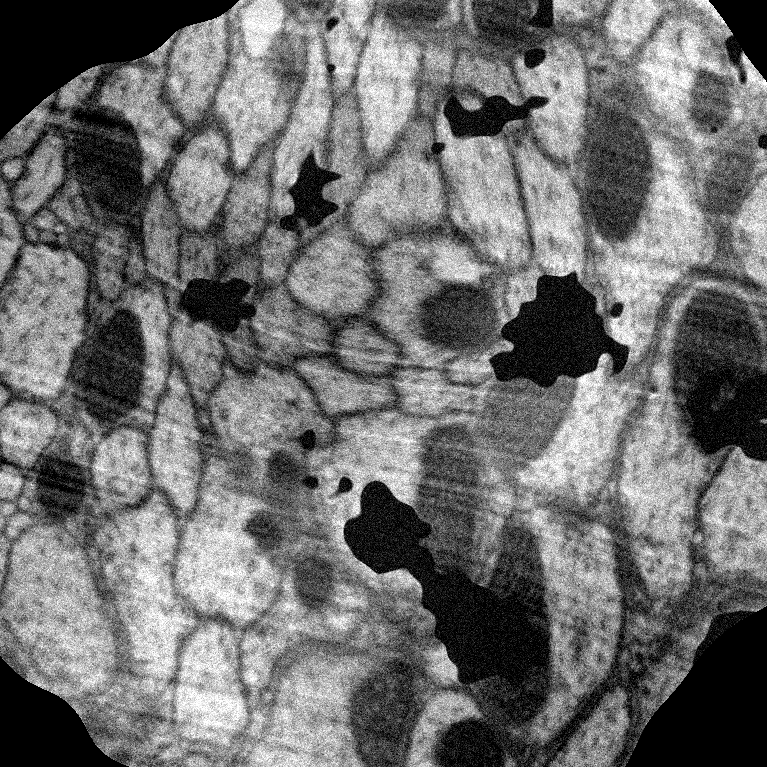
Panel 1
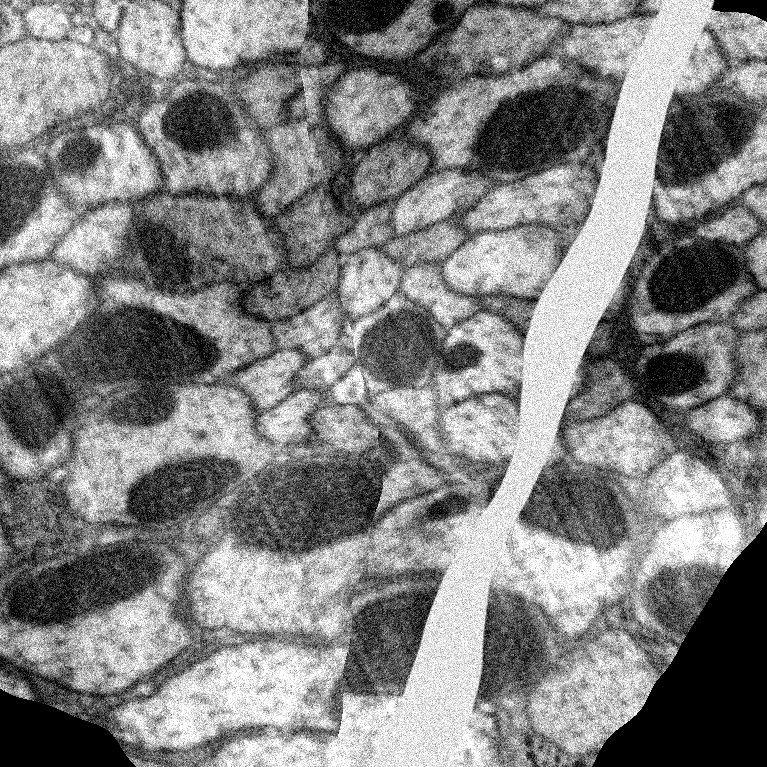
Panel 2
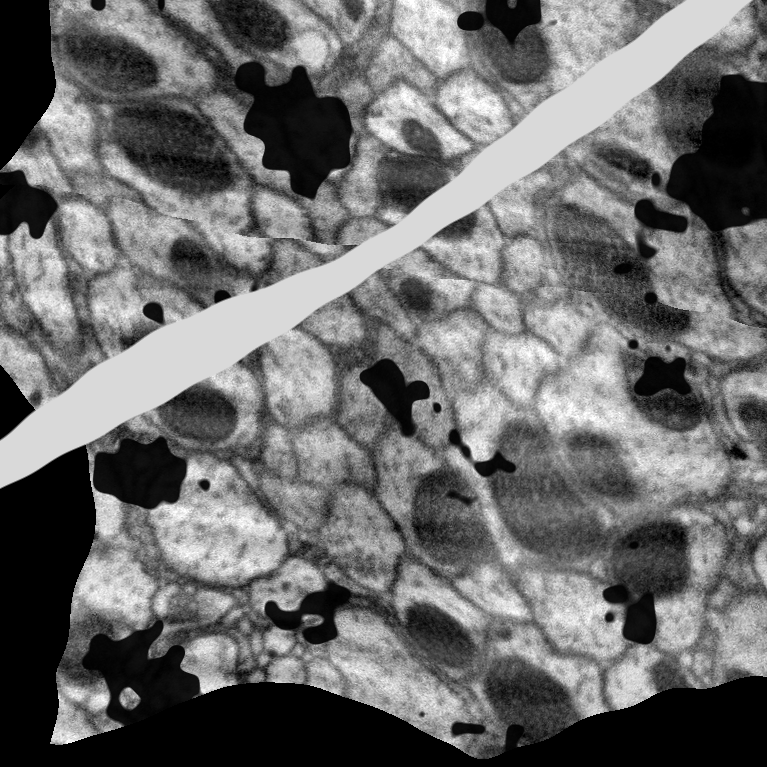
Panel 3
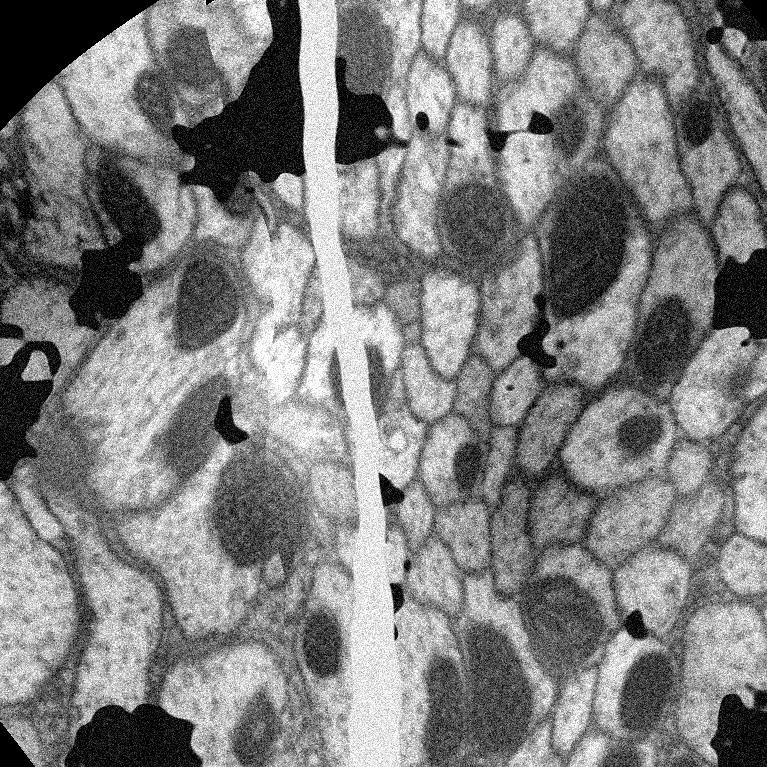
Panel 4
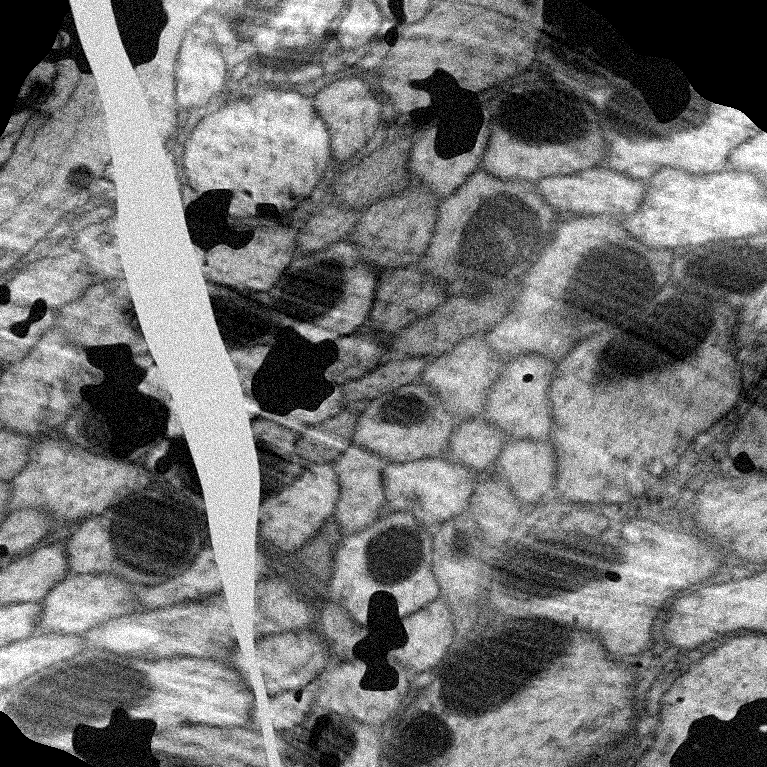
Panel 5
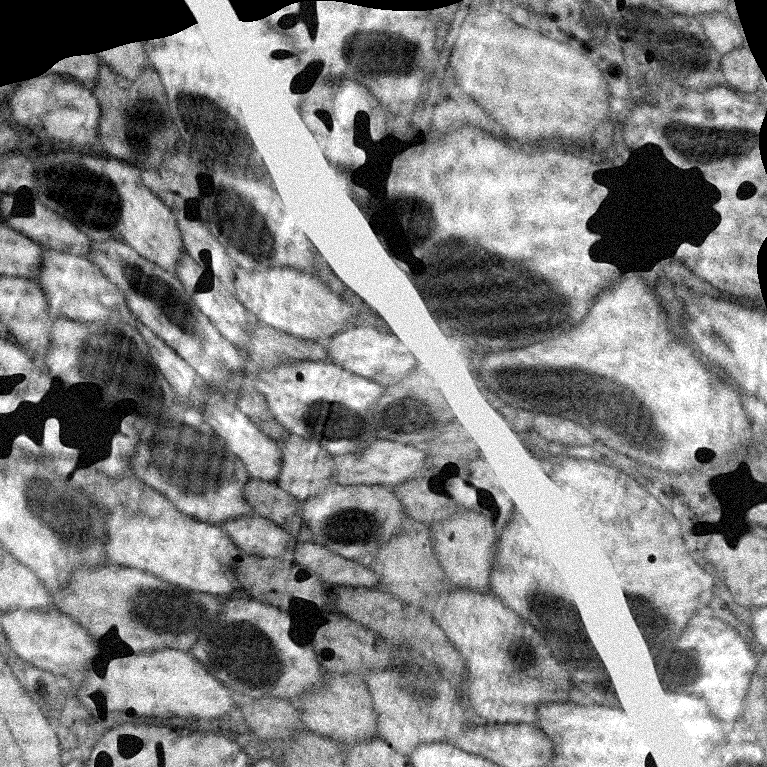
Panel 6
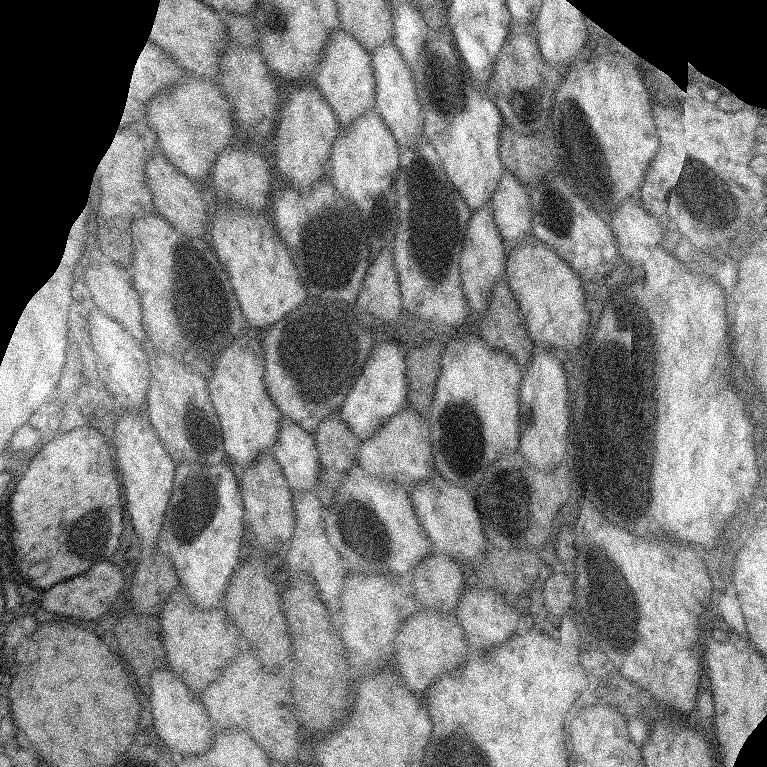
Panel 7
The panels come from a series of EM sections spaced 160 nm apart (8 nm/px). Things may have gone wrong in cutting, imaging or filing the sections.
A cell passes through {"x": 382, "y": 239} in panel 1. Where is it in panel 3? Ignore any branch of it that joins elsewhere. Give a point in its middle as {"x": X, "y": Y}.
{"x": 361, "y": 192}

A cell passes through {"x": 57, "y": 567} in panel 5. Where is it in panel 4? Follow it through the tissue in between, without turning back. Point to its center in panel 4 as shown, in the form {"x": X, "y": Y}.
{"x": 466, "y": 59}

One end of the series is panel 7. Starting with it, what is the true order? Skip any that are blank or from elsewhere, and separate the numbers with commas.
7, 6, 5, 4, 3, 2, 1

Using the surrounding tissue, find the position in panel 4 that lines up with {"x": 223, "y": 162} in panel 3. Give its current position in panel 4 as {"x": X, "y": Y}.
{"x": 558, "y": 271}

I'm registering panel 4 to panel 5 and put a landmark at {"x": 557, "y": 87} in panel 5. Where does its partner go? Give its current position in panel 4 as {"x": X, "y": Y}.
{"x": 656, "y": 735}

